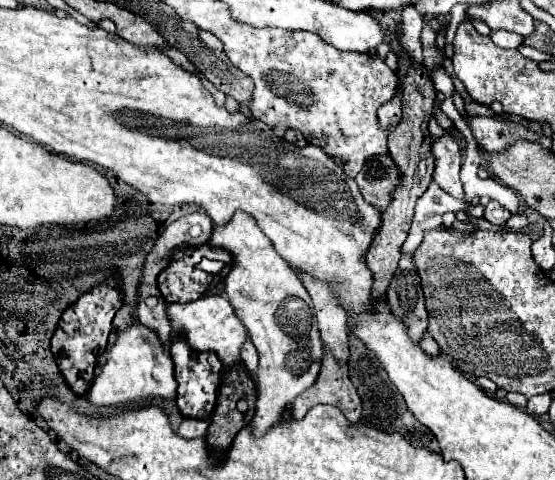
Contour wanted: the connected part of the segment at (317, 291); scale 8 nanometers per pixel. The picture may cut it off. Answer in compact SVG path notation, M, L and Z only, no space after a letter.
M303 274L301 280L313 298L321 338L323 338L327 350L335 356L337 362L347 364L349 362L349 336L347 336L347 318L345 318L343 308L337 306L335 298L329 294L329 286L325 282L315 280L307 274Z

